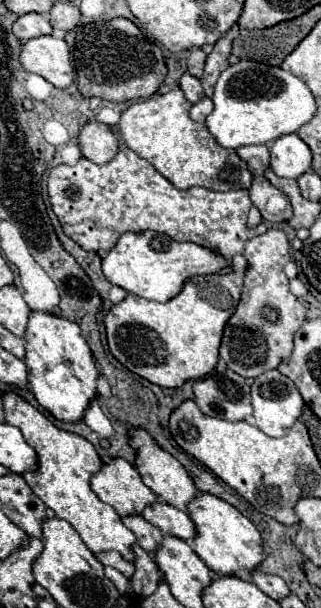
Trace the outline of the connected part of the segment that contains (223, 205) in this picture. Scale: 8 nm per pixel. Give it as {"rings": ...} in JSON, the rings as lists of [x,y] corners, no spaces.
{"rings":[[[124,149],[118,151],[118,155],[106,163],[106,165],[96,165],[82,157],[76,165],[58,165],[50,171],[48,177],[48,195],[52,209],[62,225],[62,231],[74,239],[82,249],[86,251],[110,251],[120,235],[132,231],[132,233],[142,233],[146,229],[166,233],[176,241],[192,241],[200,243],[206,247],[218,249],[226,259],[232,259],[234,255],[240,255],[244,249],[244,243],[256,235],[262,235],[266,231],[264,225],[258,225],[250,229],[246,225],[248,211],[252,207],[248,191],[246,189],[234,189],[226,193],[210,191],[204,187],[192,187],[188,191],[176,189],[168,179],[164,179],[146,159],[138,157],[134,151]]]}

